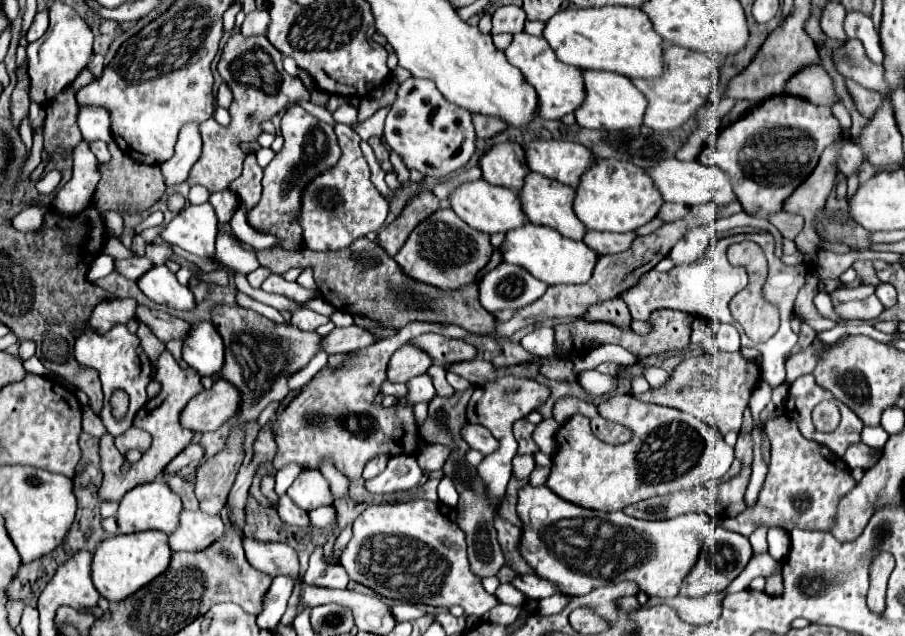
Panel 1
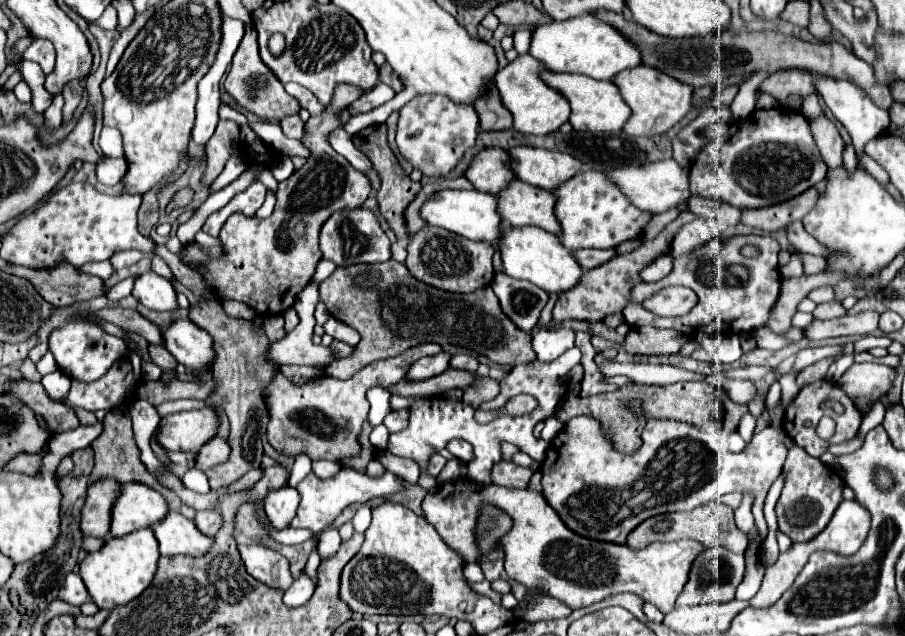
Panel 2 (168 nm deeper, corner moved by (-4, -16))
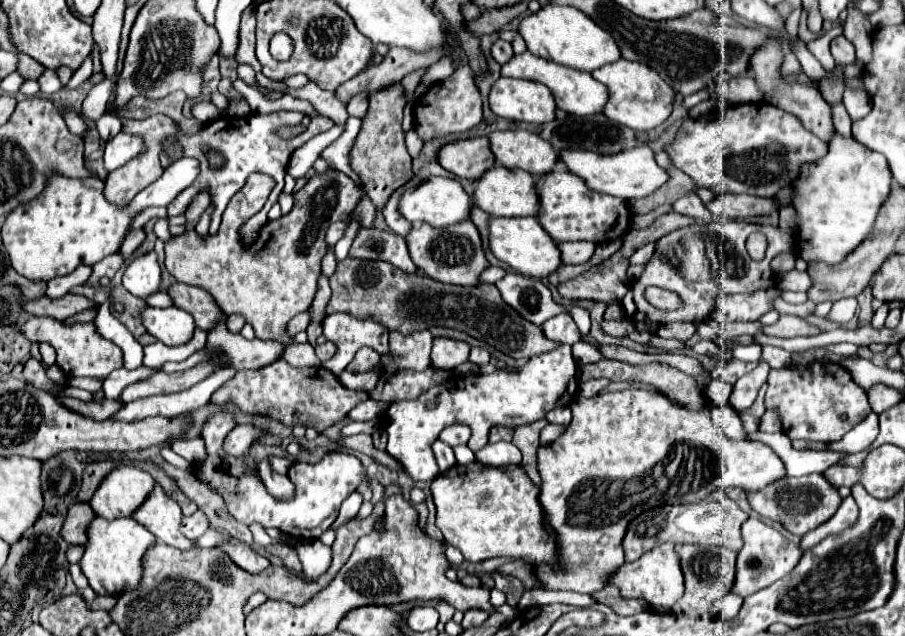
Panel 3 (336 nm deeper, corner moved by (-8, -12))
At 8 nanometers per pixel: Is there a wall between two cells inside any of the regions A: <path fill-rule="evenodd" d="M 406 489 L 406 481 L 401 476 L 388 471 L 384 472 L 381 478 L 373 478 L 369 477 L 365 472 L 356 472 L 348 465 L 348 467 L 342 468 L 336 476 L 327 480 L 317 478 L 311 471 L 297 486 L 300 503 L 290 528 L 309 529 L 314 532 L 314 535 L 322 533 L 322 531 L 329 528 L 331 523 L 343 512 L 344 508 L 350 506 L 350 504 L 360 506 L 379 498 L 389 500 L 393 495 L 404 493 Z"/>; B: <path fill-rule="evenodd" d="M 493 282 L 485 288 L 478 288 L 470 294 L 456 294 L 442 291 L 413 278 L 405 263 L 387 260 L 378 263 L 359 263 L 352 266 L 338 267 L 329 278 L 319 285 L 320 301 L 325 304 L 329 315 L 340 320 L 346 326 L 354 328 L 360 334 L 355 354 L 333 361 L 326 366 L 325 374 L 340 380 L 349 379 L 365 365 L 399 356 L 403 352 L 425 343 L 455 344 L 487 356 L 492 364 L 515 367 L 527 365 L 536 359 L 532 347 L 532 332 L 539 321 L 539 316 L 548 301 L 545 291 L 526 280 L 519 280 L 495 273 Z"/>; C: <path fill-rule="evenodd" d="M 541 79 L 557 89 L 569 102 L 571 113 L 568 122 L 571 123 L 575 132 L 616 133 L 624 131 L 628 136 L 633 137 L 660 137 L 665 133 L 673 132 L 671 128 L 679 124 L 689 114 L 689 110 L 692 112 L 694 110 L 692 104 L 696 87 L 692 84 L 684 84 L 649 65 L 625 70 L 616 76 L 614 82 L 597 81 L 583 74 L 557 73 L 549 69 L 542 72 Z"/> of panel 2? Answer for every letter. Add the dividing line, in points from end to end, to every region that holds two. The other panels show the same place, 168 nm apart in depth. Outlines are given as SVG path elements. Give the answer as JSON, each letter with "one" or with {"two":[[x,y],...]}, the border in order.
{"A":"one","B":{"two":[[490,285],[498,299],[500,309],[518,327],[530,334]]},"C":{"two":[[613,83],[630,111],[624,130]]}}

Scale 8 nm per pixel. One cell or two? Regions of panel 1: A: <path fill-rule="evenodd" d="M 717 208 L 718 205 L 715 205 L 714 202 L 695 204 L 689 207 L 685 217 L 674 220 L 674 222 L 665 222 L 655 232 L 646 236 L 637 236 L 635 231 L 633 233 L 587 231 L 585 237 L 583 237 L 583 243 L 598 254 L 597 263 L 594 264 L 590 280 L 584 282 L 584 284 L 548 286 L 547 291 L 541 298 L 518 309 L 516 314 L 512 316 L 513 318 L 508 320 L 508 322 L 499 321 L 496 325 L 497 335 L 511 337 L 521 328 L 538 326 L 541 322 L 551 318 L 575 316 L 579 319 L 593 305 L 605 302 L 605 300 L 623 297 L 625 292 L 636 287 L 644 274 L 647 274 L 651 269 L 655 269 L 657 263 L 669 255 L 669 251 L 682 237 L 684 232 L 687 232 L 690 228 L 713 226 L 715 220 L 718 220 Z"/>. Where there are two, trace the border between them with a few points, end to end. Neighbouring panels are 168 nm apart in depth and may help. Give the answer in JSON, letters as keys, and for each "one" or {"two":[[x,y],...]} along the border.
{"A":{"two":[[636,235],[629,246],[623,251],[598,255]]}}

